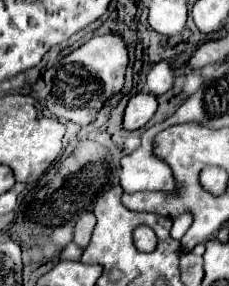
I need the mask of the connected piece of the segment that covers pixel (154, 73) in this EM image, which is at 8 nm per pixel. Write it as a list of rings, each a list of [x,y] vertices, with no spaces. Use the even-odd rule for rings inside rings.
[[[168,61],[156,63],[156,65],[150,69],[148,77],[146,77],[148,91],[154,93],[154,95],[166,93],[166,91],[172,87],[172,81],[174,81],[174,77],[172,77],[172,67],[170,67]]]

